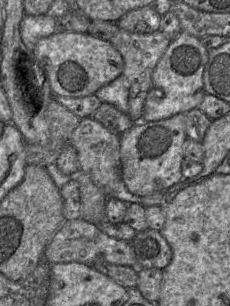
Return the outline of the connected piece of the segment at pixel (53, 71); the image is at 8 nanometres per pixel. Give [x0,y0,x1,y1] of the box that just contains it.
[29,30,124,97]

